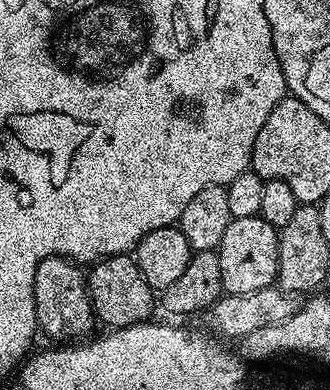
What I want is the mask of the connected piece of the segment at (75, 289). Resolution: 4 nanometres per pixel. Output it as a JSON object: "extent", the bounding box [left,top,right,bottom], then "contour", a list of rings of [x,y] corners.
{"extent":[35,255,95,341],"contour":[[[52,255],[35,269],[35,317],[40,334],[53,341],[81,341],[95,327],[93,306],[89,300],[87,275],[72,259],[64,255]]]}

